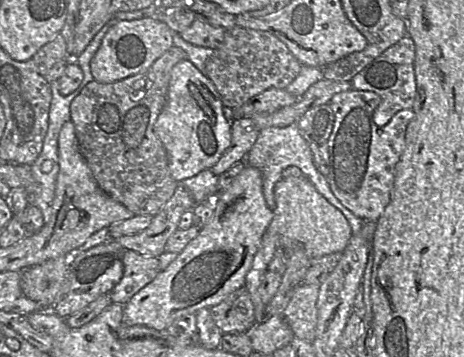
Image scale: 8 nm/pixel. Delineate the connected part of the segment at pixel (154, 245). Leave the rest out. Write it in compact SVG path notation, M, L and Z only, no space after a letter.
M181 184L165 206L152 217L150 225L133 235L110 238L123 249L131 250L147 257L159 257L164 253L169 237L178 230L181 216L191 211L197 203Z

